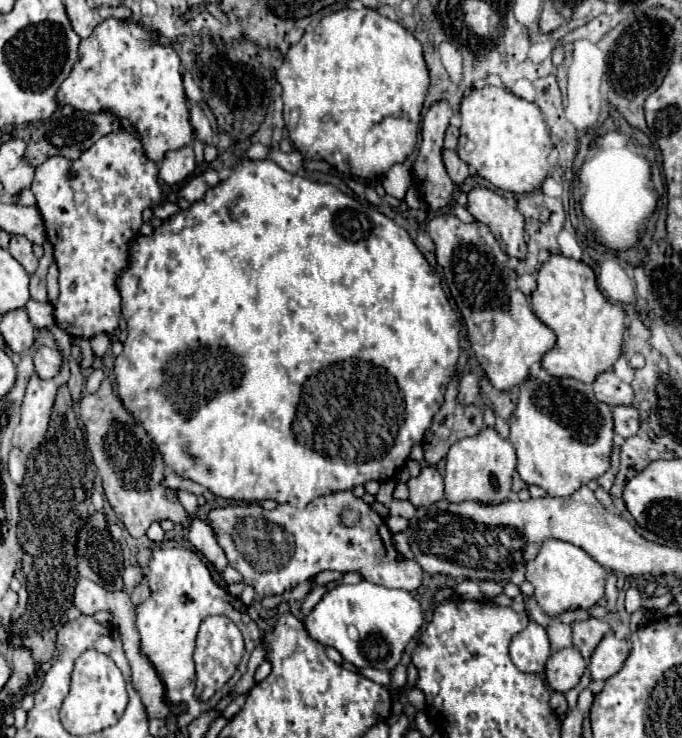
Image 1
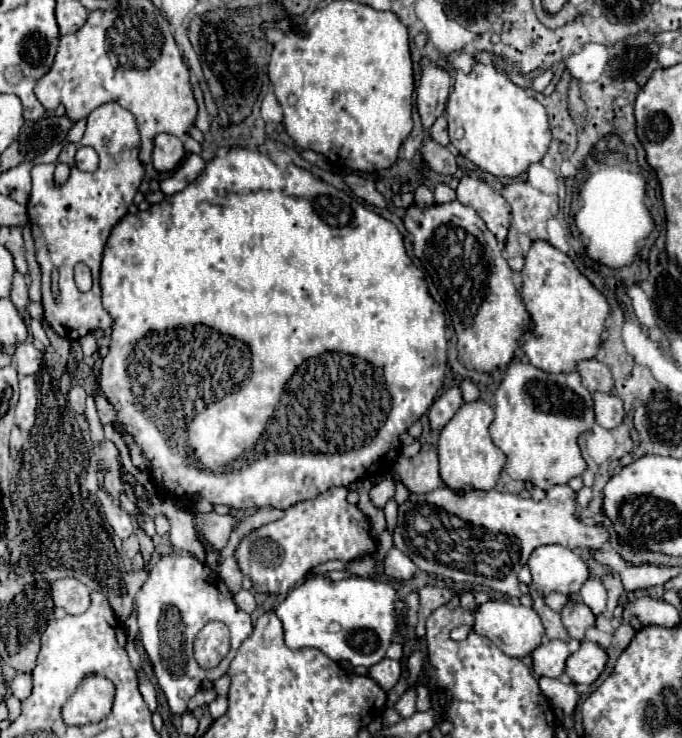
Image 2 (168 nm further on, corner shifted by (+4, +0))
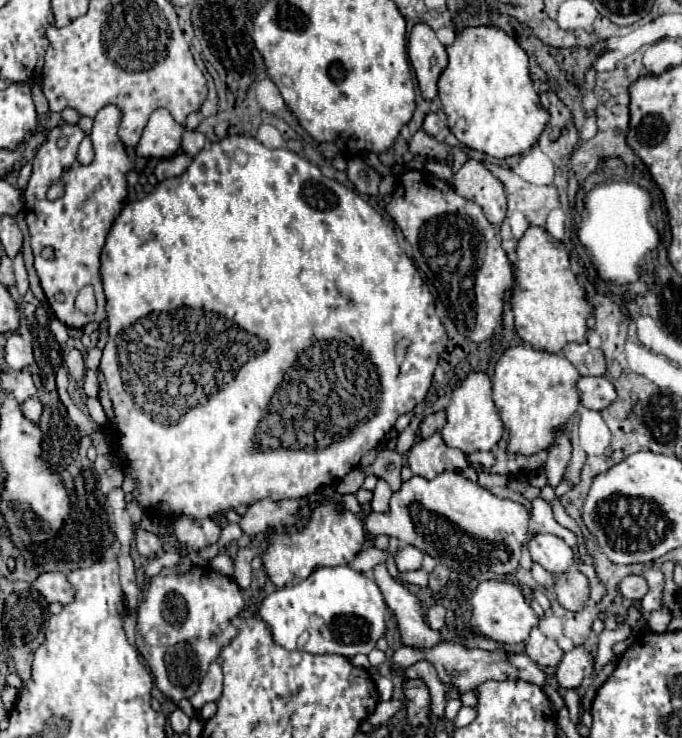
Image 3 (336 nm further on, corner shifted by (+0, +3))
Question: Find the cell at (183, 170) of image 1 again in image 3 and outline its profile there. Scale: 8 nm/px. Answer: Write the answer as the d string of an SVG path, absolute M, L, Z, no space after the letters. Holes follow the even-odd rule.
M157 109L141 135L141 141L137 145L137 155L151 157L151 159L167 159L179 153L181 149L181 137L185 127L173 121L173 117L167 113L167 109Z

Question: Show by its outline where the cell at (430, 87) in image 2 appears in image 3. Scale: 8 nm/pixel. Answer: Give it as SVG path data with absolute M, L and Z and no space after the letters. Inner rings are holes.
M425 23L415 25L409 33L409 59L415 69L423 99L437 99L439 73L443 73L443 69L447 67L447 51L437 41L435 31Z

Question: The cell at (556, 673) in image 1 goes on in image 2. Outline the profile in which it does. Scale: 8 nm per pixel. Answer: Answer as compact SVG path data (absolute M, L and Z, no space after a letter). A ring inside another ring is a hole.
M547 640L539 644L533 652L533 672L535 676L549 676L557 678L565 670L565 660L569 656L569 646L563 640Z

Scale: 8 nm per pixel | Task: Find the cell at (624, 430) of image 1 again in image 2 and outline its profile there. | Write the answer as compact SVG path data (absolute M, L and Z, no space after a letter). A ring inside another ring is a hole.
M593 392L595 406L595 422L603 428L617 428L623 420L623 402L615 394Z

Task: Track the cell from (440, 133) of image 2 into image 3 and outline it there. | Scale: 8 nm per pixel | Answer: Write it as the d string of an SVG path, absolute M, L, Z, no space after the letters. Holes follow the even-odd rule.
M429 113L425 117L425 121L423 121L423 131L427 131L433 137L437 137L443 131L443 121L435 113Z

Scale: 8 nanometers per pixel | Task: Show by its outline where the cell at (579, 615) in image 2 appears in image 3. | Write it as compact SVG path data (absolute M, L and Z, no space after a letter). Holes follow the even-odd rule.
M575 567L559 577L555 577L557 601L567 609L577 613L589 601L589 579Z

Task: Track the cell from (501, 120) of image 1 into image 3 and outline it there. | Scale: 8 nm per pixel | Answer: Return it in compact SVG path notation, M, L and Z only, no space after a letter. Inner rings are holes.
M467 27L457 33L455 43L447 49L449 65L439 79L439 99L447 115L447 125L459 143L481 151L495 159L507 159L529 151L549 123L549 111L541 105L529 77L529 61L525 51L513 37L493 27Z

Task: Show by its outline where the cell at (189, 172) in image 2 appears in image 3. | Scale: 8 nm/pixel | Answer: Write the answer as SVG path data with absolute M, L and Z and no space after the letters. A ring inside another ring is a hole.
M177 153L173 155L171 159L163 159L157 163L155 167L155 177L159 181L165 181L165 179L171 179L171 177L179 177L185 173L187 165L191 165L191 157L185 155L185 153Z

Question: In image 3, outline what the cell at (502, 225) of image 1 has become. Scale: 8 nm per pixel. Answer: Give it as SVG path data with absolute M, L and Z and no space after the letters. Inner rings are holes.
M469 159L453 177L453 189L477 205L481 205L491 225L499 227L507 213L507 195L503 183L493 177L483 163Z

